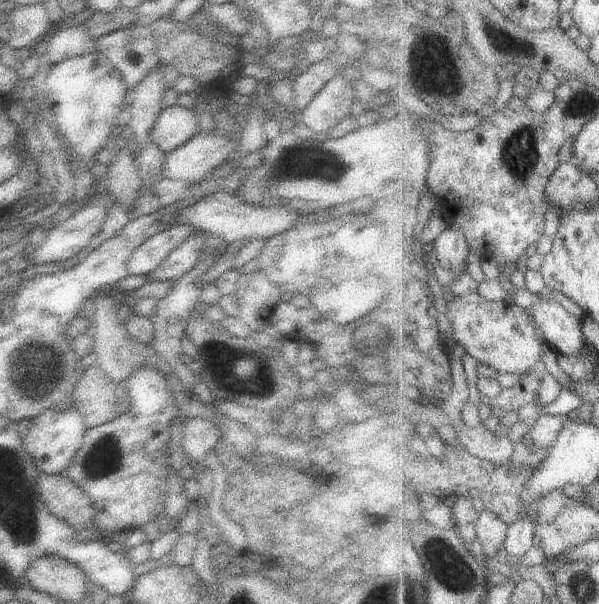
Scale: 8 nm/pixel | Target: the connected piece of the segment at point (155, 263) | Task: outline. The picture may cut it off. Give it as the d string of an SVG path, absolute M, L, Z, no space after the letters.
M176 224L154 234L142 242L128 258L129 275L146 275L157 268L176 246L180 246L186 236L198 234L199 230L192 224Z

